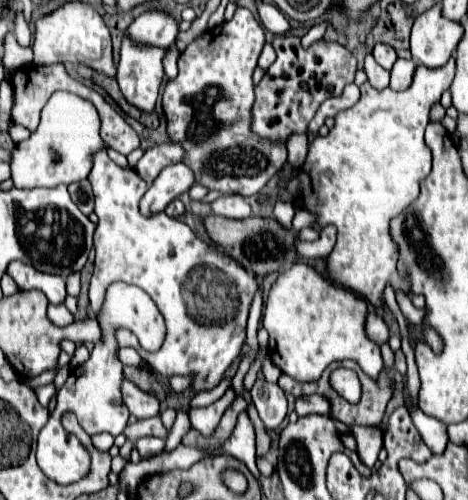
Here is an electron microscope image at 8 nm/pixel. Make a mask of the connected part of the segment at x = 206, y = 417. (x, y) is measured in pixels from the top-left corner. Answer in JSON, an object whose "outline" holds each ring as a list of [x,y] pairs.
{"outline":[[[228,389],[218,401],[214,401],[212,405],[208,407],[198,407],[198,409],[190,409],[188,415],[190,415],[190,421],[192,421],[192,427],[196,431],[200,431],[204,437],[210,437],[214,433],[214,429],[218,427],[224,411],[234,403],[236,399],[236,393],[234,389]]]}

